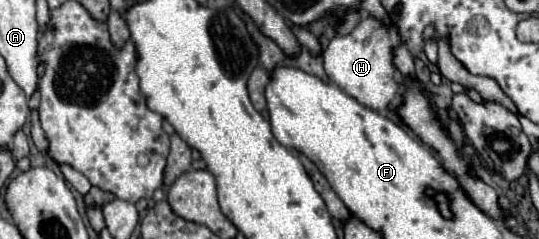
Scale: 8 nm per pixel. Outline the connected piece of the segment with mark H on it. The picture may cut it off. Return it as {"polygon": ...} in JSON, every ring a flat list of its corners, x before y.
{"polygon":[[376,18,362,20,350,34,334,36,328,48,322,52,324,70,328,78,338,84,346,94,356,98,360,104,382,112,392,98,398,94,400,82,396,82,396,68,392,64,392,48,398,44,398,32,394,26,384,28]]}

